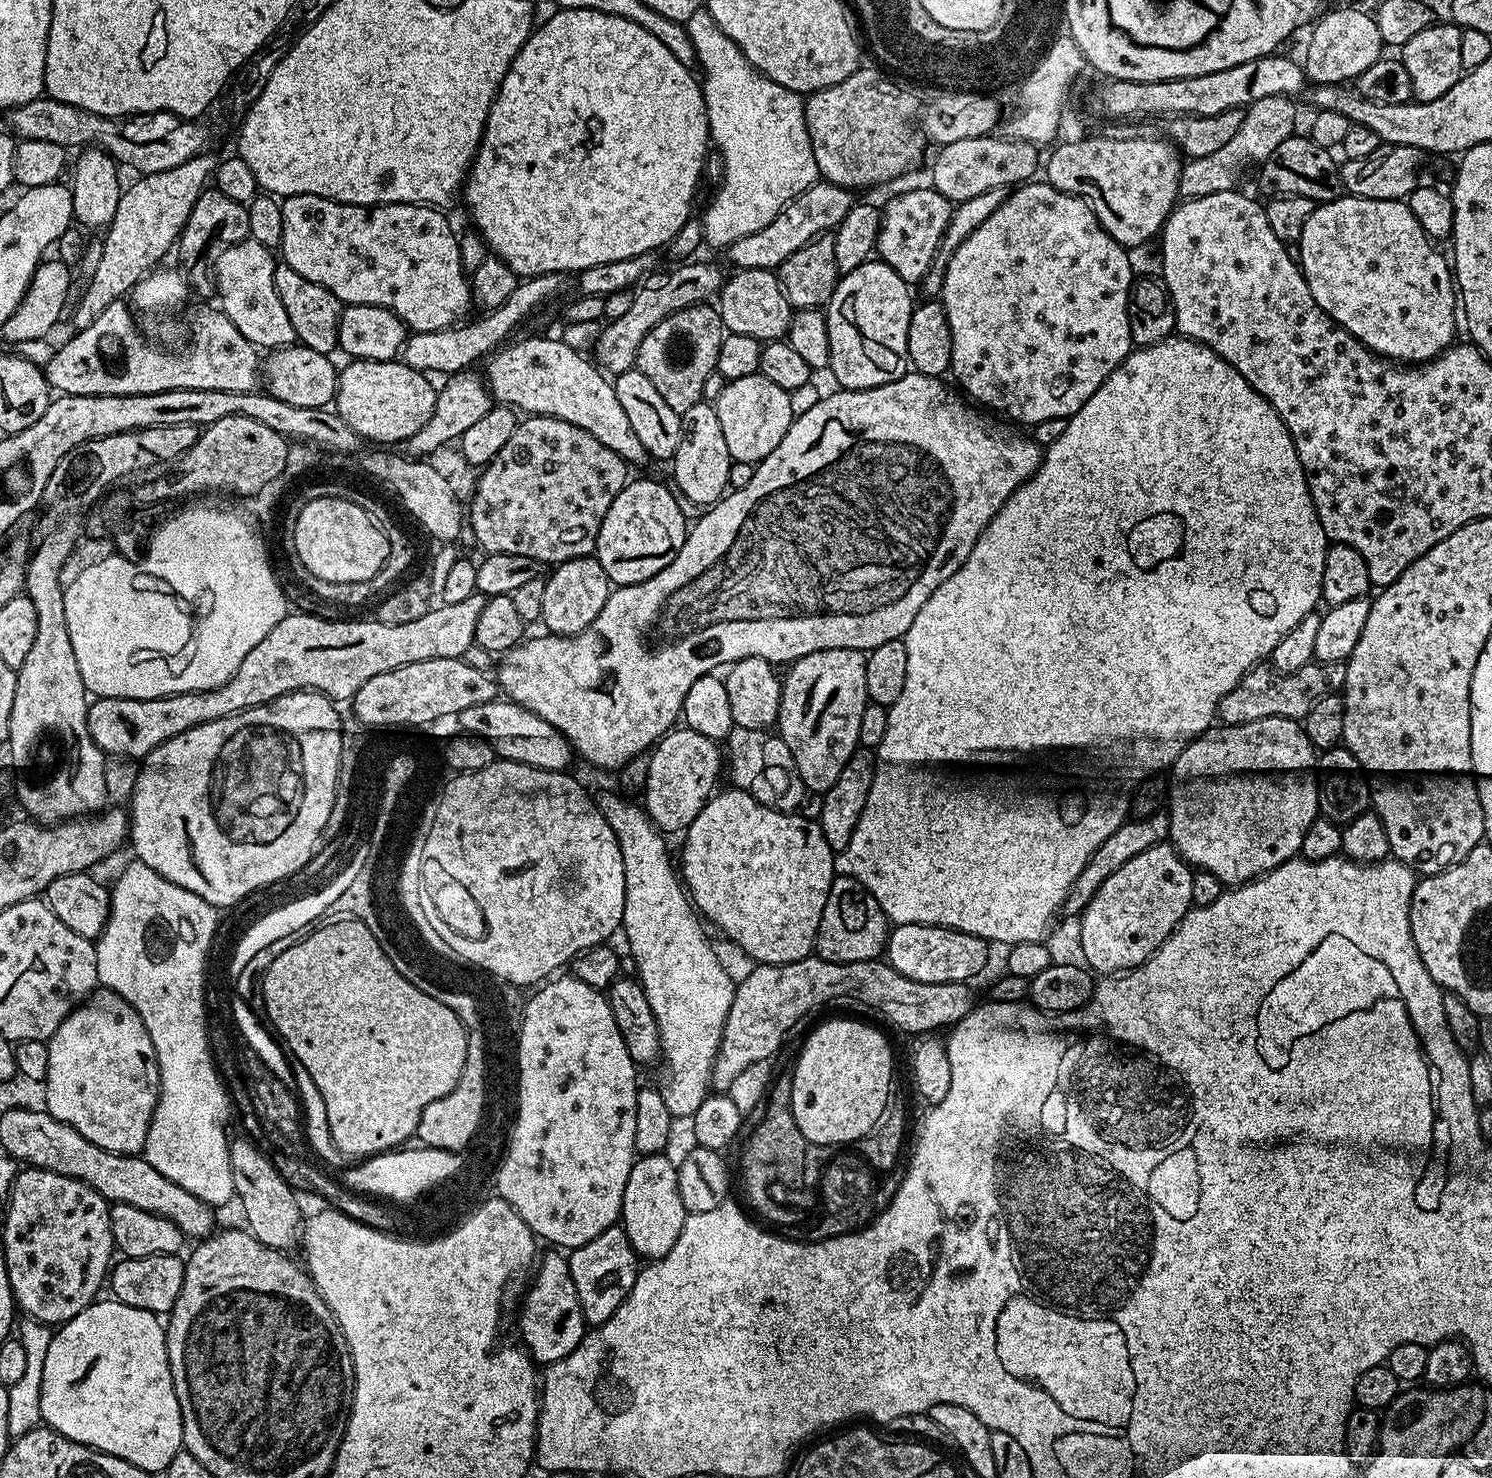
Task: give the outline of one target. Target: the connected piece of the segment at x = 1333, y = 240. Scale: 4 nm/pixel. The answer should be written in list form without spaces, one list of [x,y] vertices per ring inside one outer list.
[[[1347,194],[1336,200],[1326,200],[1317,203],[1316,209],[1306,218],[1306,226],[1302,226],[1302,234],[1298,241],[1298,263],[1300,271],[1304,273],[1304,281],[1310,286],[1310,294],[1321,310],[1331,318],[1336,325],[1344,328],[1358,342],[1362,342],[1370,351],[1393,362],[1407,362],[1412,366],[1419,366],[1439,356],[1445,348],[1457,339],[1456,320],[1458,324],[1458,289],[1454,283],[1454,272],[1450,267],[1450,260],[1435,248],[1433,241],[1426,234],[1426,230],[1414,218],[1404,200],[1371,200],[1358,198]]]

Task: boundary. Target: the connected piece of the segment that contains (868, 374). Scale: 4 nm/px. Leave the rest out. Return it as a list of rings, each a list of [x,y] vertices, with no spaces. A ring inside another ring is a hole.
[[[870,258],[862,266],[858,266],[854,270],[843,273],[836,281],[836,289],[834,294],[829,298],[826,305],[826,315],[828,318],[828,333],[830,334],[830,362],[828,368],[832,376],[837,380],[841,389],[849,392],[861,392],[867,388],[877,388],[878,386],[886,386],[890,382],[898,382],[902,377],[908,375],[910,365],[908,362],[908,347],[906,346],[906,334],[910,334],[910,314],[914,307],[914,299],[912,300],[913,289],[902,278],[898,278],[898,274],[894,270],[890,270],[890,266],[886,266],[884,261],[879,258]]]

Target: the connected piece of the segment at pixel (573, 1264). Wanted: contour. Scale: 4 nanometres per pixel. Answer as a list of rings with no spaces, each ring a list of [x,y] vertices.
[[[613,1226],[602,1230],[598,1238],[590,1238],[582,1246],[571,1249],[567,1253],[570,1274],[574,1278],[574,1290],[582,1298],[596,1296],[596,1324],[605,1324],[618,1310],[618,1306],[624,1304],[628,1292],[634,1286],[638,1271],[638,1257],[632,1249],[630,1238],[625,1234],[623,1227]]]

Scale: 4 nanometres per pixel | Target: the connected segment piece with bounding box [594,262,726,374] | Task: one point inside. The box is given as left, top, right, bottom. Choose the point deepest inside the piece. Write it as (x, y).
(620, 339)

